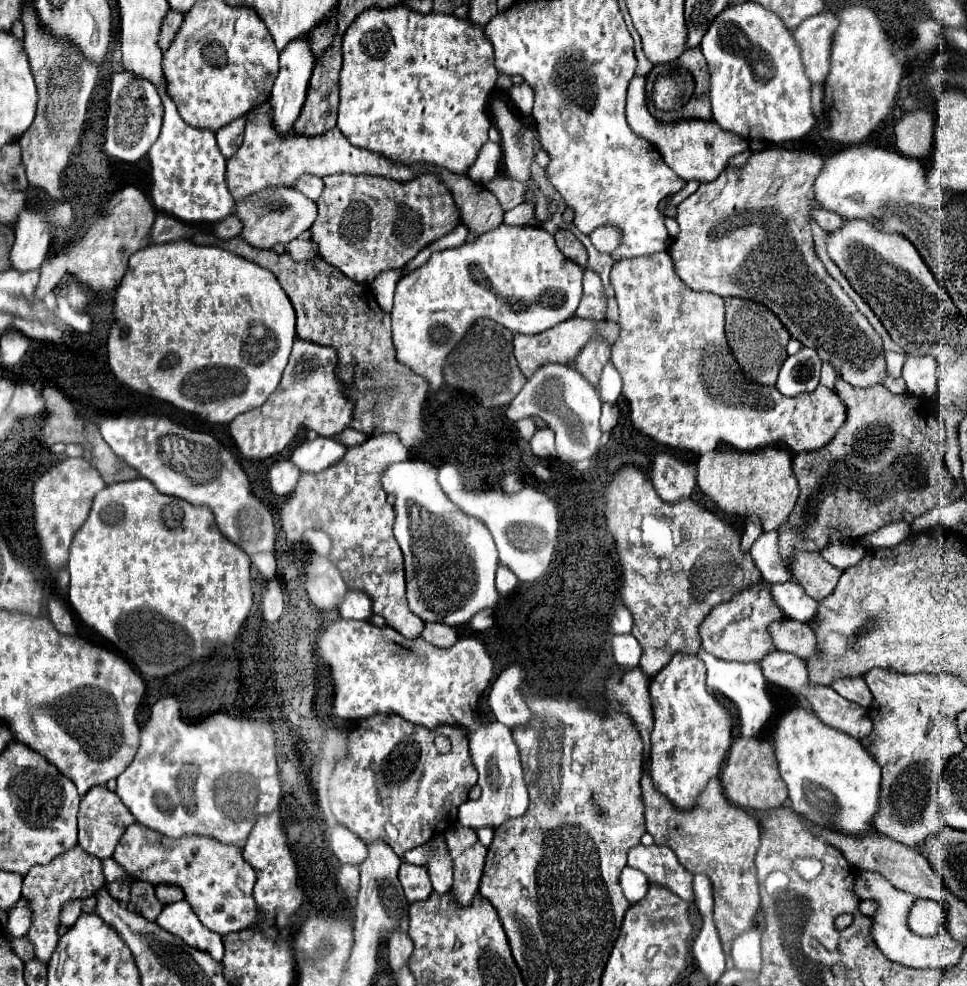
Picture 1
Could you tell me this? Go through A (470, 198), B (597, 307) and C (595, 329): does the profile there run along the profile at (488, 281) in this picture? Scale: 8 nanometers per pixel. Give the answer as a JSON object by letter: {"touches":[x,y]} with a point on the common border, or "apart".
{"A":{"touches":[487,231]},"B":{"touches":[581,291]},"C":{"touches":[546,330]}}

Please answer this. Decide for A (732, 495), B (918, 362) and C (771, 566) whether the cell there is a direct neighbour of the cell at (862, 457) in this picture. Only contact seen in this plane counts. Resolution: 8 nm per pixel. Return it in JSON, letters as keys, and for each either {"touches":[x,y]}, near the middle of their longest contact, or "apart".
{"A":{"touches":[798,494]},"B":{"touches":[919,395]},"C":{"touches":[779,551]}}

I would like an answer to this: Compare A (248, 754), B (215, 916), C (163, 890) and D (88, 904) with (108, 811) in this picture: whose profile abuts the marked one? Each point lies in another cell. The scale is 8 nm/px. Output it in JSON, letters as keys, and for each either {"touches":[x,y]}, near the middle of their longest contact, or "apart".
{"A":{"touches":[126,806]},"B":{"touches":[120,837]},"C":"apart","D":"apart"}

